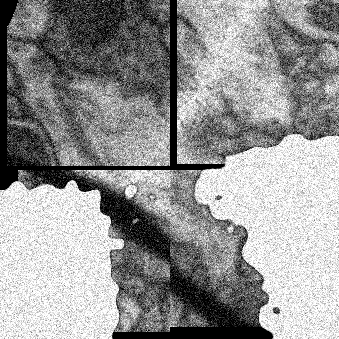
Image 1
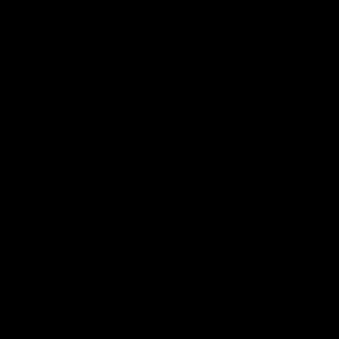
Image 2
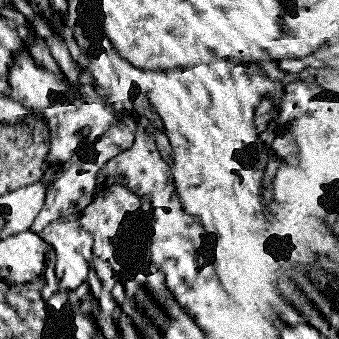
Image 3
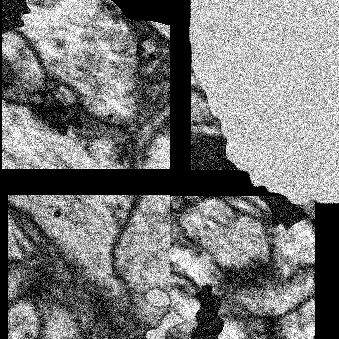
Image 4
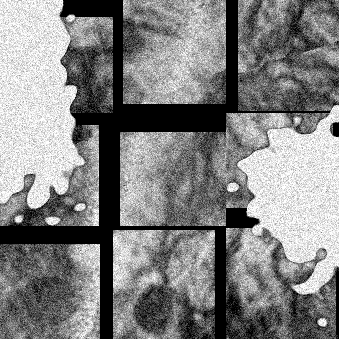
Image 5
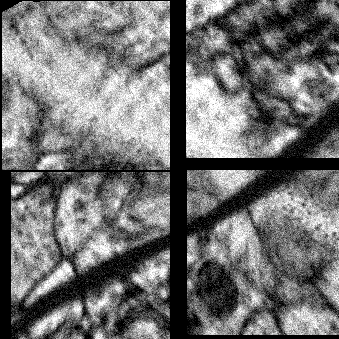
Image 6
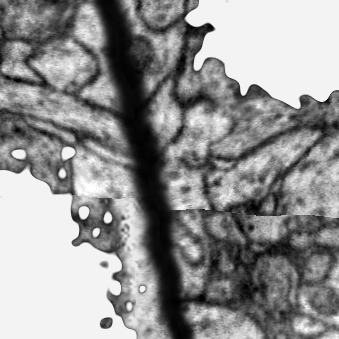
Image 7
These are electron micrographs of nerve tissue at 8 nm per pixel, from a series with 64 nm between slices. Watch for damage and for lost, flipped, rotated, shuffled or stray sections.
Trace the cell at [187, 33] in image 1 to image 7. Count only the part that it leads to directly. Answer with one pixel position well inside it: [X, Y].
[250, 181]

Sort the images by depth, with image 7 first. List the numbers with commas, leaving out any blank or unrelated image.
7, 5, 6, 3, 4, 1

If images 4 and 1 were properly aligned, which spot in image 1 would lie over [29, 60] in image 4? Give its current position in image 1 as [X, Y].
[196, 56]

